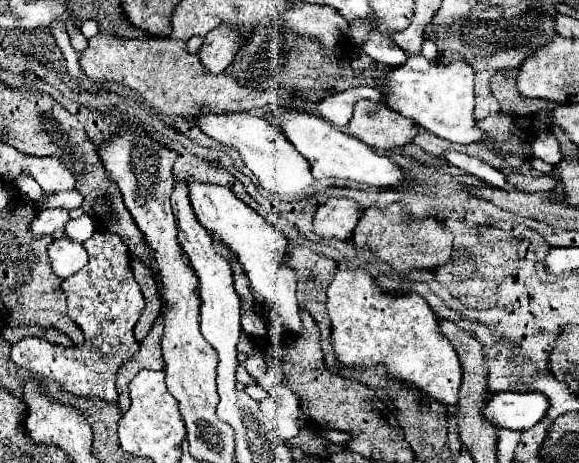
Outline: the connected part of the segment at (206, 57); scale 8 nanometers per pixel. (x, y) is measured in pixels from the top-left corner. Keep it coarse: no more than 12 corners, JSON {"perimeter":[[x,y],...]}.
{"perimeter":[[219,26],[205,36],[199,60],[221,74],[239,50],[241,32]]}

